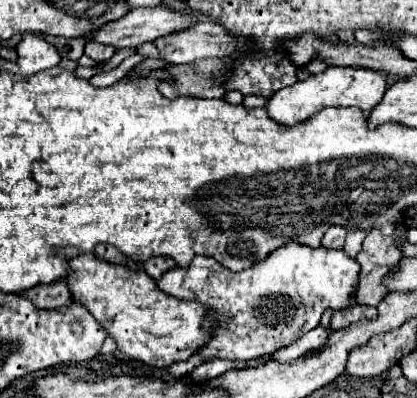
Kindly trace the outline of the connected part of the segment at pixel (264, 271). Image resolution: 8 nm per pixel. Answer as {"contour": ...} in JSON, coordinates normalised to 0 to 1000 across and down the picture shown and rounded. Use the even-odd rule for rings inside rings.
{"contour":[[[686,613],[595,678],[552,683],[532,673],[513,648],[465,643],[456,673],[417,673],[398,683],[379,704],[379,724],[427,754],[465,754],[504,774],[504,799],[518,814],[513,849],[475,879],[489,889],[489,905],[513,899],[552,899],[552,905],[604,905],[633,889],[652,889],[705,854],[724,849],[734,834],[767,814],[767,794],[777,779],[825,779],[839,769],[839,744],[854,744],[863,709],[863,663],[839,648],[825,628],[777,628],[767,623],[729,623],[719,613]]]}

